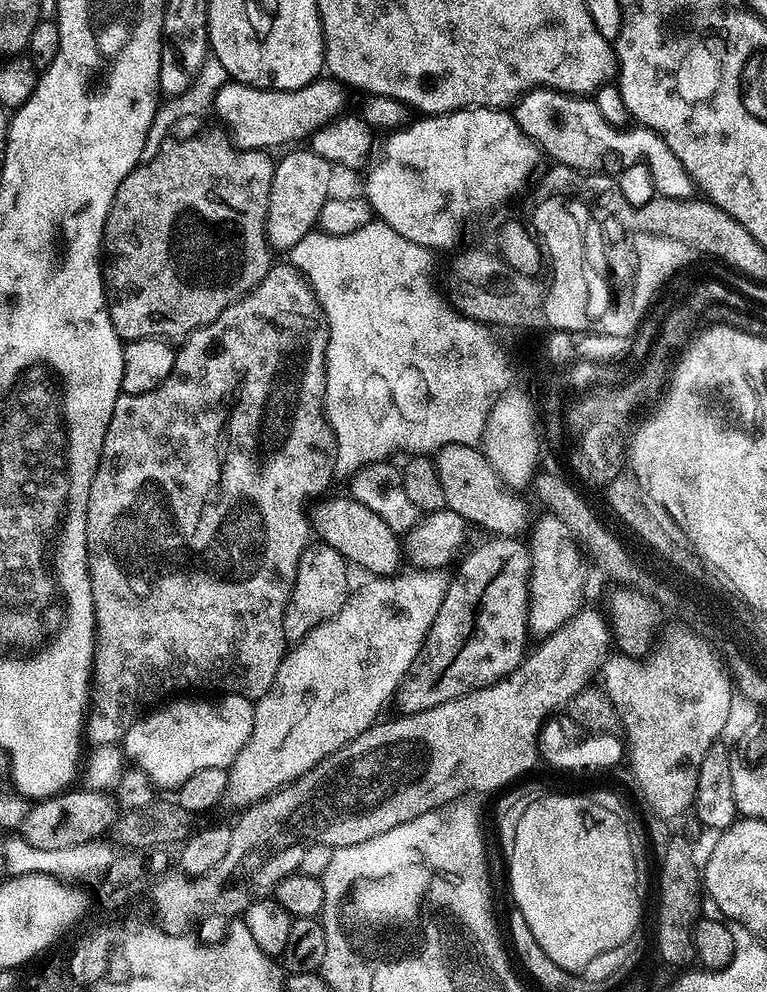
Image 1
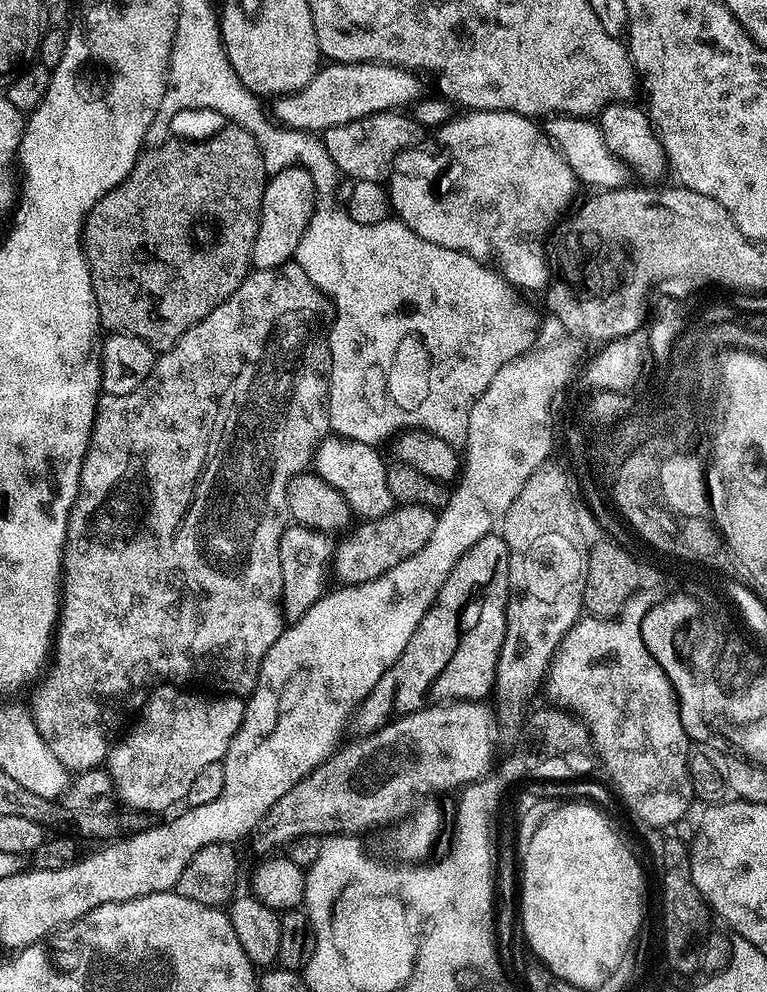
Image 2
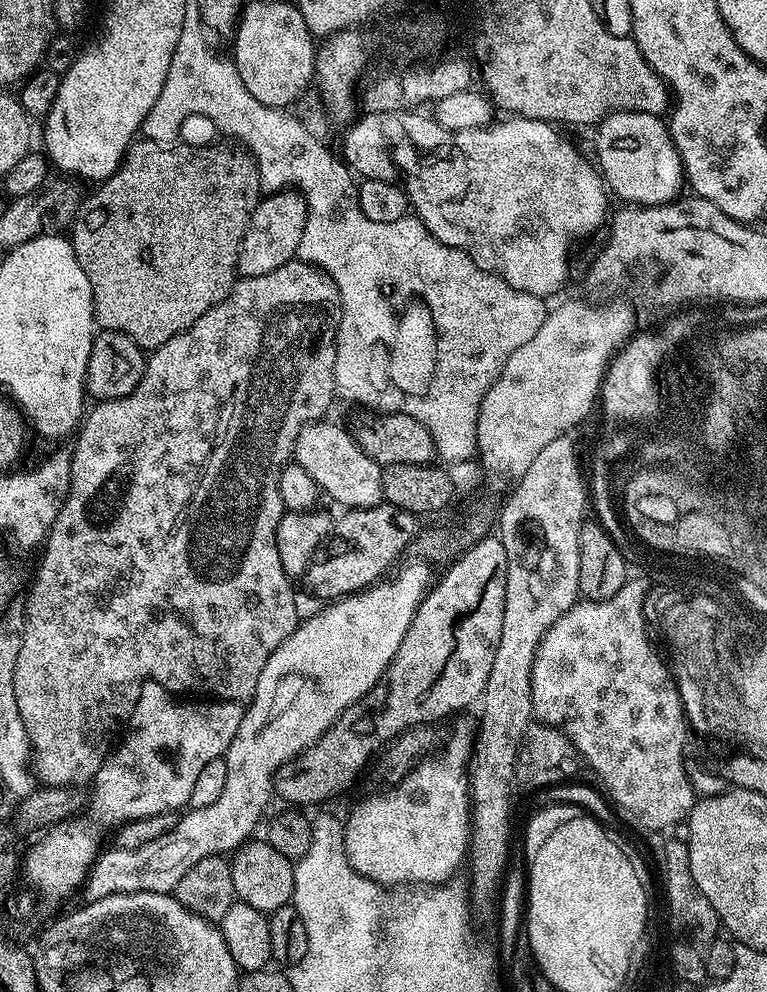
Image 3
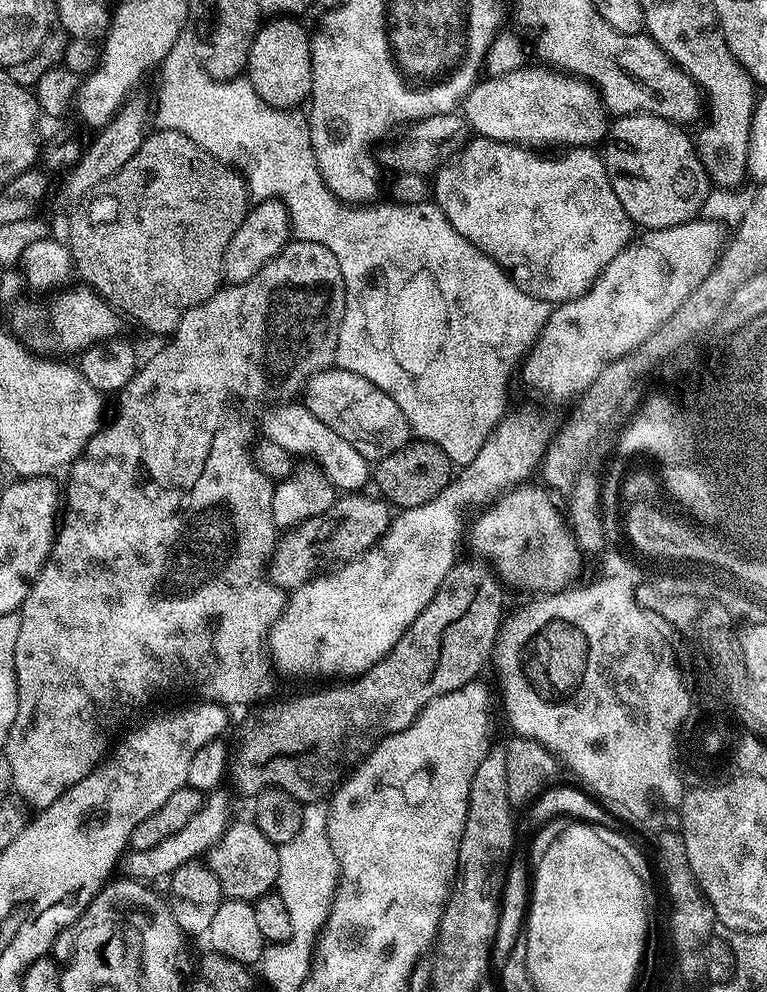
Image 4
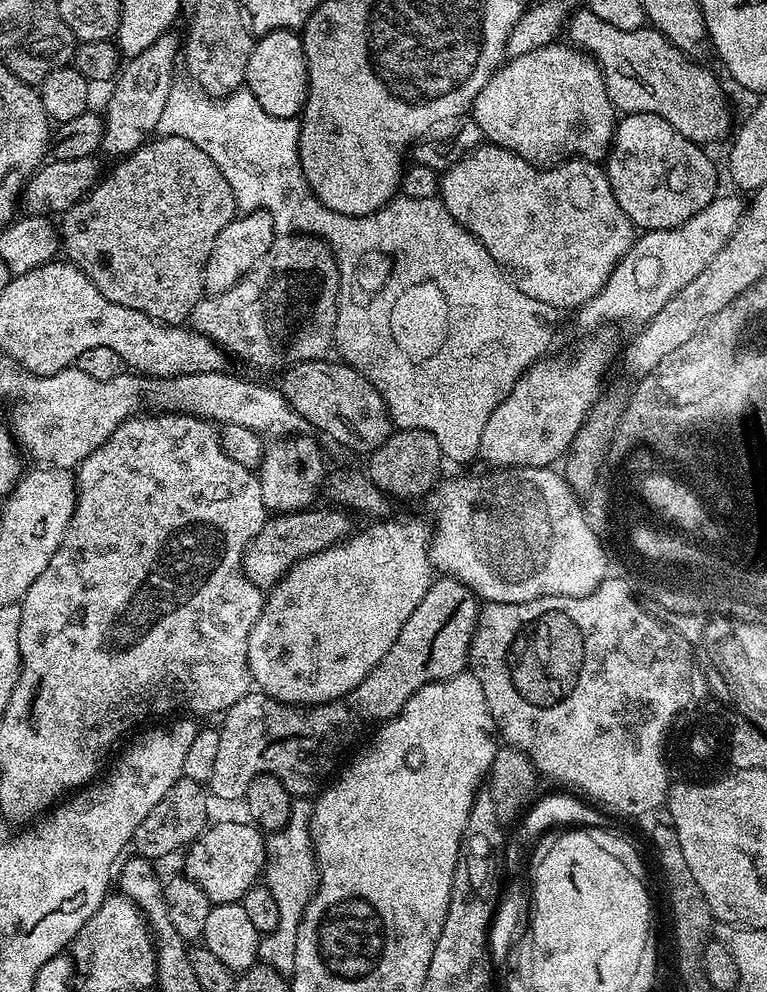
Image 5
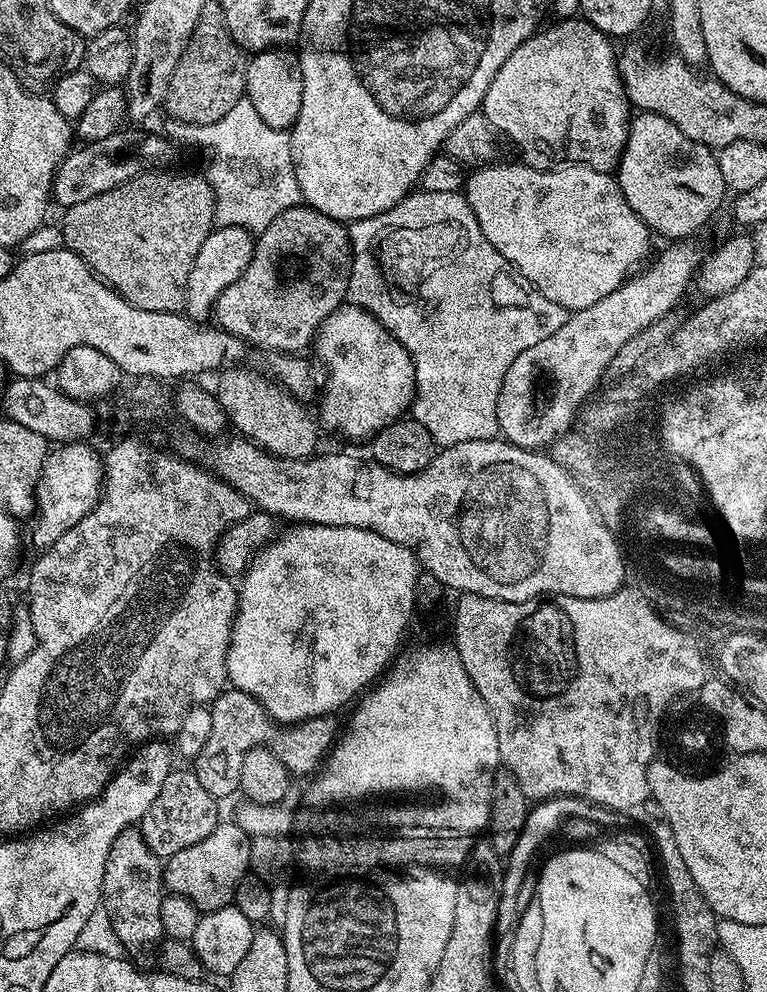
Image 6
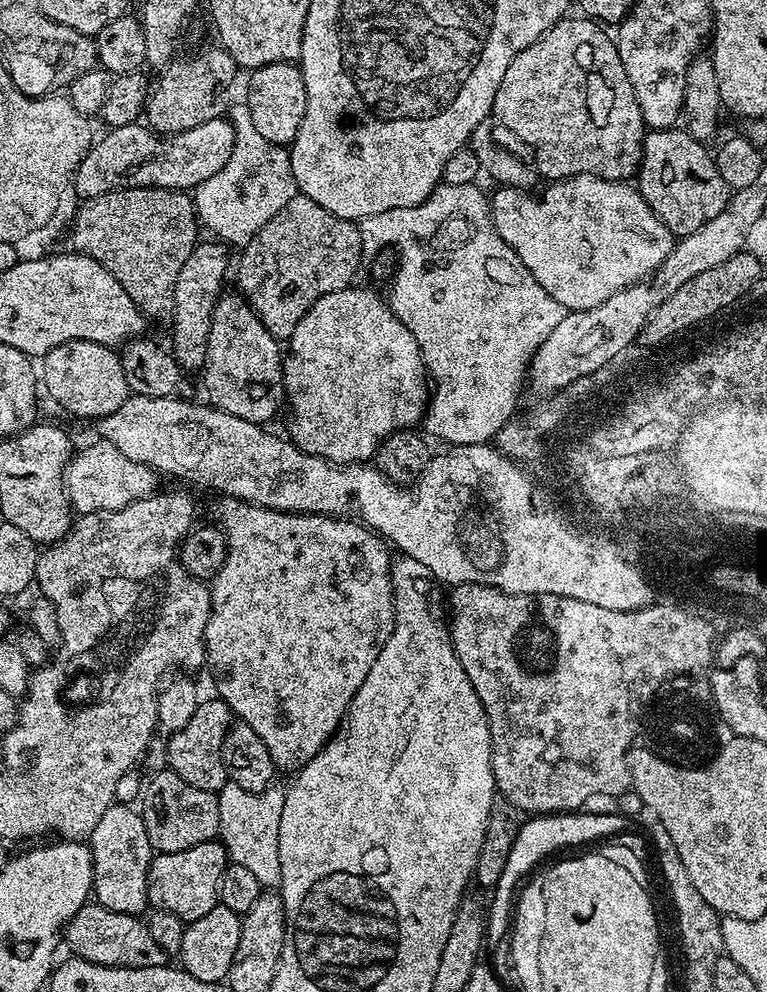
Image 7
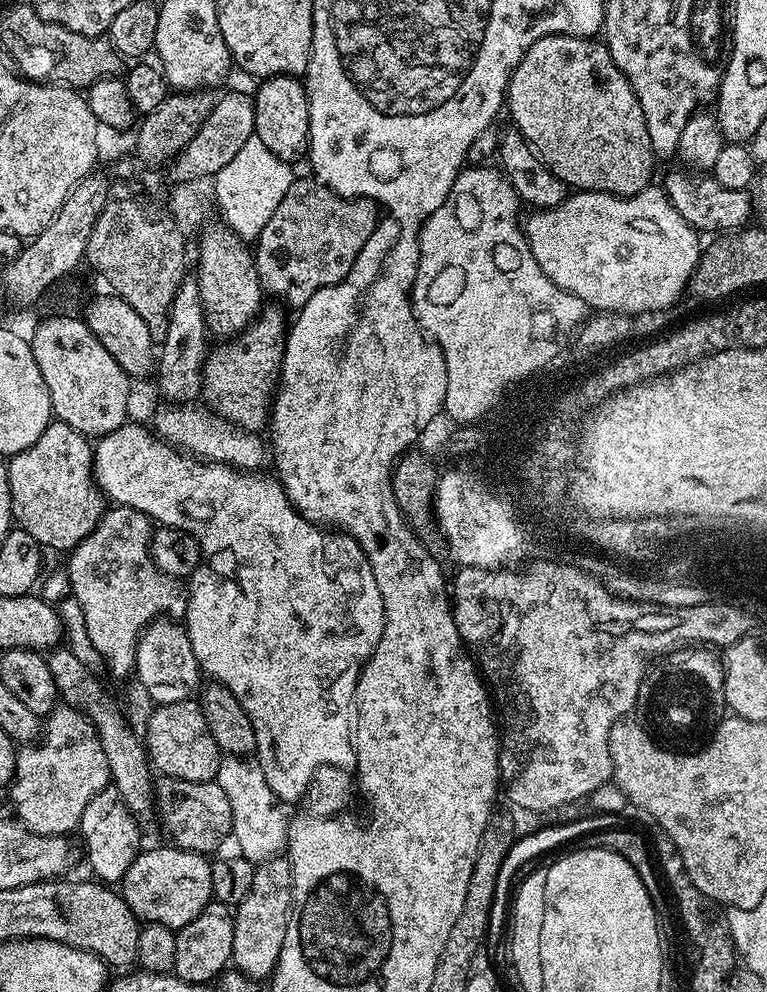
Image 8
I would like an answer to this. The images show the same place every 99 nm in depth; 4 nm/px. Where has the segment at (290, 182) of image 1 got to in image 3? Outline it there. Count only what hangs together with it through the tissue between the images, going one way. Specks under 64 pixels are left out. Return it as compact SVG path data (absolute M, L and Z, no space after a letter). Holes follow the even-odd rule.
M276 190L273 196L265 195L252 211L248 229L240 243L236 271L241 277L268 274L296 256L302 230L308 221L308 204L299 190Z

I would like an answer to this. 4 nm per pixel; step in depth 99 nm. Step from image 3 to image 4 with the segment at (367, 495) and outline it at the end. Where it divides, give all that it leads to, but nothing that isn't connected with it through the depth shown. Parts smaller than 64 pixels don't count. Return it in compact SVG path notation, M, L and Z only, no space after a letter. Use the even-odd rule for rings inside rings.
M285 402L271 409L272 417L262 424L262 432L267 439L278 442L282 450L286 450L294 458L305 456L324 476L333 488L344 494L356 494L364 483L370 480L370 462L346 438L334 434L326 422L318 422L314 414L300 402ZM313 460L313 461L312 461Z

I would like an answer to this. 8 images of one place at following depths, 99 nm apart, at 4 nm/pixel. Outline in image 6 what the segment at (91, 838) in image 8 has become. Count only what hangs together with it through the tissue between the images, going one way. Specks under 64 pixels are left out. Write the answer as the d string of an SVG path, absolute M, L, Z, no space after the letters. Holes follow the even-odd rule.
M135 827L127 828L122 834L118 834L118 838L114 838L114 846L110 846L110 858L106 858L106 874L104 875L104 891L102 893L102 904L108 912L112 915L112 928L116 931L116 936L122 943L128 947L127 955L131 957L133 961L144 962L140 960L153 959L154 953L157 951L158 945L165 939L164 927L162 926L162 898L166 894L164 887L164 870L162 867L162 860L158 856L155 856L149 846L146 846L146 842L142 838L142 834Z

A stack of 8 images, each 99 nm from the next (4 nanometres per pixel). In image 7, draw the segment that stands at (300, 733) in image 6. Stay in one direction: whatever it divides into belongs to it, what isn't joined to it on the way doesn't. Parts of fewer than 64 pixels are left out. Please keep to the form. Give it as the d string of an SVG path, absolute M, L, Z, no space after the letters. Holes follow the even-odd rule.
M219 698L201 699L194 710L194 718L182 726L182 730L171 733L168 739L167 767L175 771L179 778L200 790L218 794L229 783L230 777L222 758L222 742L228 729L234 723L234 713L228 703Z

